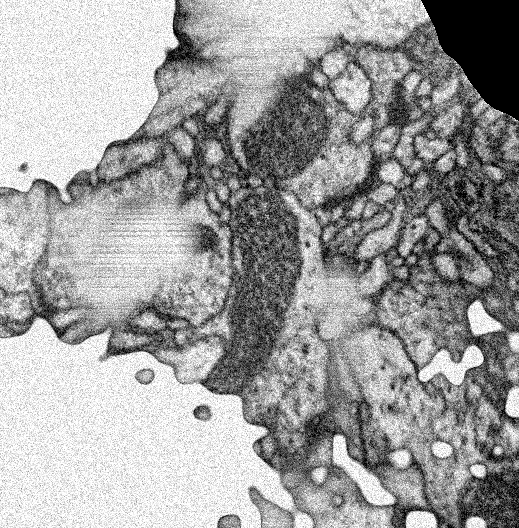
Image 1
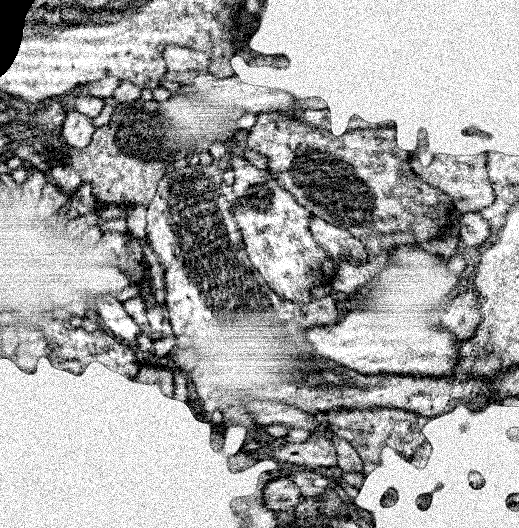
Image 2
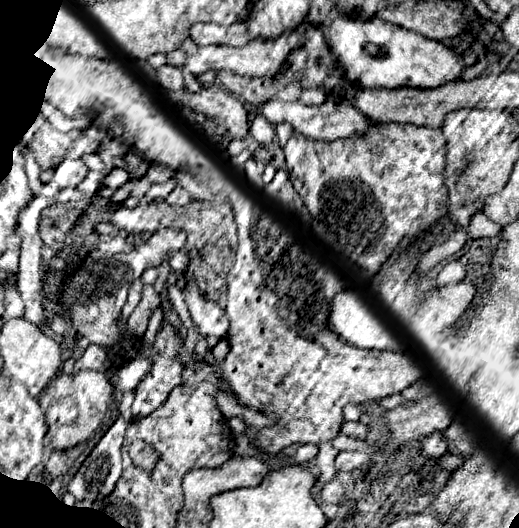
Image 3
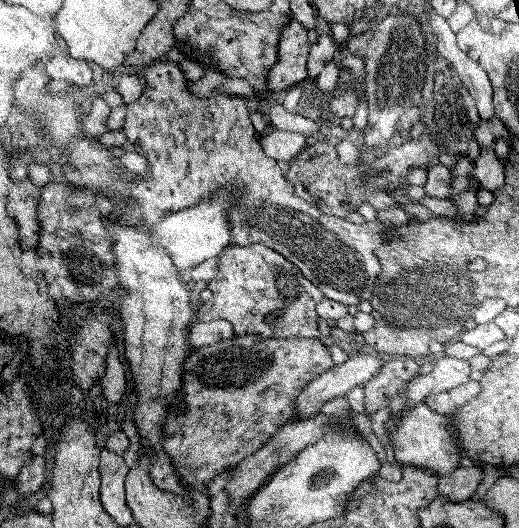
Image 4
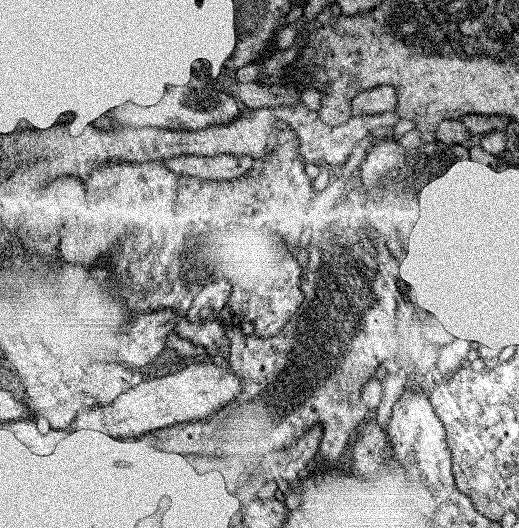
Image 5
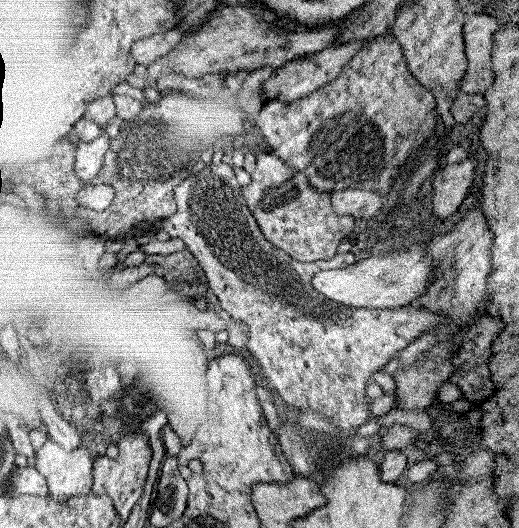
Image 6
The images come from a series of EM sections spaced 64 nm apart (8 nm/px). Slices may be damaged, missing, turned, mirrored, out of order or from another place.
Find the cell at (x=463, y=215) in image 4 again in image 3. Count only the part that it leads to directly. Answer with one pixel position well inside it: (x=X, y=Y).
(x=88, y=188)

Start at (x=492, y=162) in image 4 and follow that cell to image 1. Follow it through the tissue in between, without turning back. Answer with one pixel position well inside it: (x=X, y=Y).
(x=431, y=151)

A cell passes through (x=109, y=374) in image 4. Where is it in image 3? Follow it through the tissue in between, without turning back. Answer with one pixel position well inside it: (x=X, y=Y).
(x=454, y=272)

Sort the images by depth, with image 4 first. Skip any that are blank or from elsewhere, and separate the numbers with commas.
4, 3, 6, 1, 2, 5

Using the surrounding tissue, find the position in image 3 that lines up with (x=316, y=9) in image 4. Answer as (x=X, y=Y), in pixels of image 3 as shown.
(x=117, y=411)

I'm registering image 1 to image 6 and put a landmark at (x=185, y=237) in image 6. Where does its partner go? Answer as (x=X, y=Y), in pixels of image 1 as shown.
(x=315, y=234)

